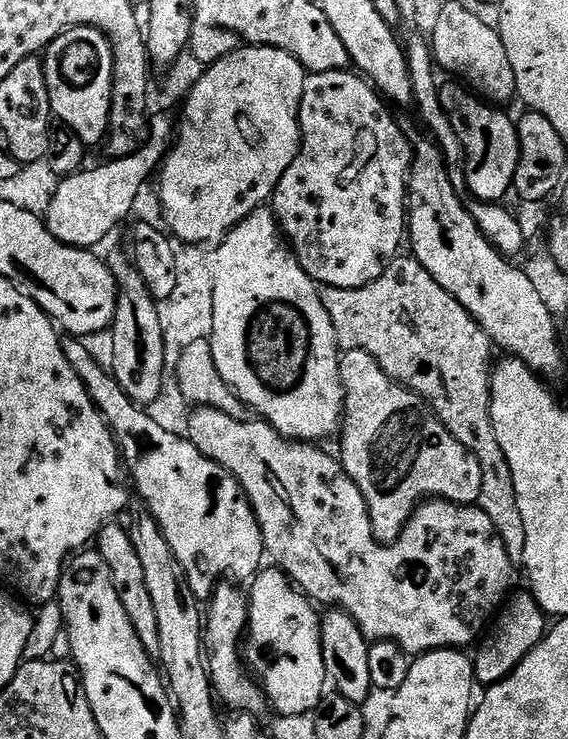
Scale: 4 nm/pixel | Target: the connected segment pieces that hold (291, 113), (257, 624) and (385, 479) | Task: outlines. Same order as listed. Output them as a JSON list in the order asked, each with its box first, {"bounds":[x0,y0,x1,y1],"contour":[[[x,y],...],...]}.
[{"bounds":[158,46,305,246],"contour":[[[240,46],[229,56],[222,57],[216,64],[205,67],[201,80],[189,90],[182,101],[182,109],[184,108],[184,116],[182,112],[183,123],[179,125],[178,135],[175,137],[174,143],[158,172],[158,179],[160,178],[158,189],[164,211],[164,223],[167,231],[175,239],[180,240],[185,246],[191,246],[191,244],[215,245],[228,235],[230,229],[238,226],[238,222],[242,222],[251,212],[265,207],[271,201],[282,174],[286,174],[286,170],[290,170],[294,158],[300,153],[302,139],[300,135],[300,99],[304,93],[305,79],[304,67],[293,56],[277,48],[267,46]]]},{"bounds":[242,566,329,716],"contour":[[[268,566],[256,573],[251,581],[248,598],[248,626],[246,643],[242,652],[246,664],[254,673],[264,690],[267,703],[277,708],[281,716],[306,715],[315,713],[317,706],[326,695],[324,682],[329,679],[323,664],[323,644],[320,637],[321,613],[317,605],[309,600],[291,580],[288,575],[275,566]]]},{"bounds":[338,350,484,543],"contour":[[[347,350],[341,355],[340,377],[344,387],[344,422],[338,433],[338,459],[358,490],[362,490],[372,533],[378,543],[394,543],[408,525],[412,513],[425,500],[435,498],[470,505],[480,500],[484,464],[446,430],[423,396],[390,379],[366,350]]]}]

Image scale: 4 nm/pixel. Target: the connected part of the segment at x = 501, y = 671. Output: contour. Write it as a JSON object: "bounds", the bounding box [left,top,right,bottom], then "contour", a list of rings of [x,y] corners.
{"bounds":[474,591,550,686],"contour":[[[523,591],[517,596],[516,593],[509,595],[508,599],[504,601],[490,631],[479,641],[478,647],[475,649],[475,651],[477,650],[474,652],[477,685],[491,686],[500,680],[505,680],[522,660],[542,642],[544,633],[550,627],[549,617],[542,610],[542,606],[538,606],[531,591]]]}

